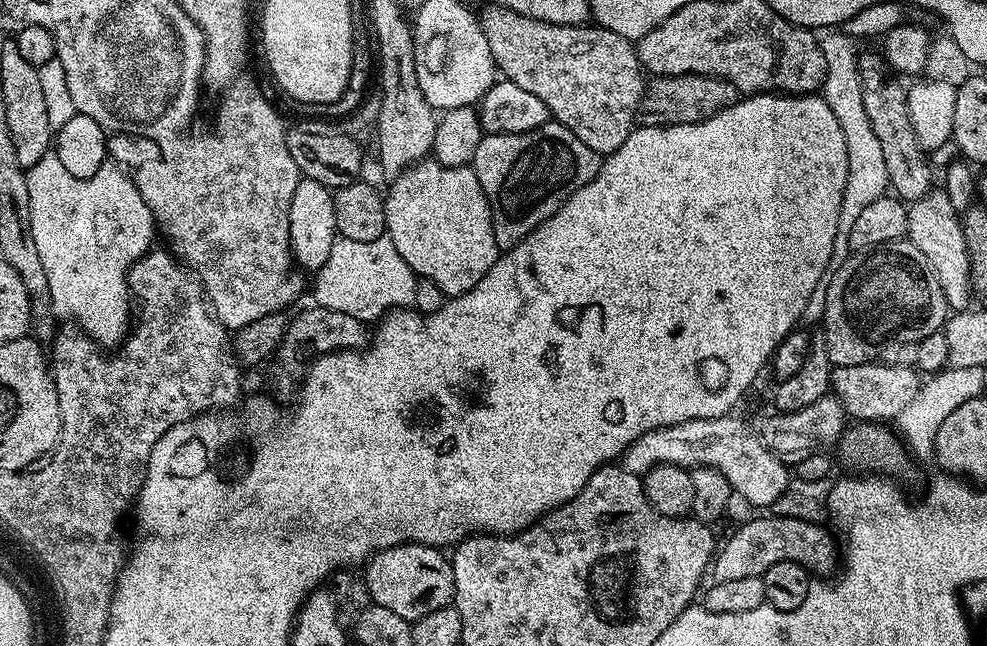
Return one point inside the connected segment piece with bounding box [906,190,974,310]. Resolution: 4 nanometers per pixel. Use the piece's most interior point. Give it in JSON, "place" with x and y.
{"place":[934,226]}

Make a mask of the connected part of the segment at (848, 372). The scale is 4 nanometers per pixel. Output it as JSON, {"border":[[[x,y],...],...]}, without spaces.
{"border":[[[869,362],[858,366],[833,367],[830,388],[843,402],[845,409],[851,415],[853,412],[861,421],[892,422],[904,413],[907,404],[914,402],[914,394],[918,394],[921,383],[921,377],[915,367],[903,368]]]}

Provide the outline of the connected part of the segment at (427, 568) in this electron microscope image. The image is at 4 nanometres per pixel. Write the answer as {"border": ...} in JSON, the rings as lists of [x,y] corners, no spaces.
{"border":[[[399,544],[369,556],[362,568],[362,579],[366,590],[370,590],[372,603],[386,606],[386,610],[410,622],[449,607],[456,598],[454,570],[451,559],[440,552],[443,551],[431,544]]]}

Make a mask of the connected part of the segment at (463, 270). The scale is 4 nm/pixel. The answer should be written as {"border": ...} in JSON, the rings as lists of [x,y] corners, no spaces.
{"border":[[[425,158],[411,168],[404,169],[391,184],[392,189],[384,196],[384,226],[387,237],[392,240],[398,253],[402,254],[410,270],[419,279],[434,282],[448,298],[461,296],[478,286],[490,266],[494,266],[494,262],[502,255],[502,249],[496,245],[492,211],[472,167],[463,164],[446,166],[435,158]]]}

